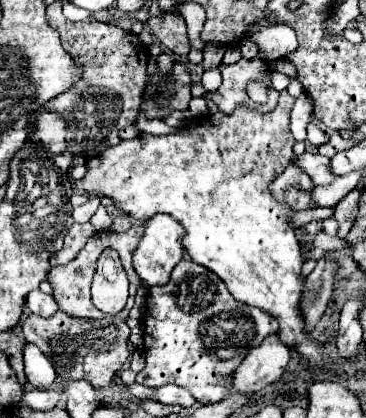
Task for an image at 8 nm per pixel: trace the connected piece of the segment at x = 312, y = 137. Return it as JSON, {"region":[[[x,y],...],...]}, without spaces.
{"region":[[[309,124],[309,128],[307,128],[307,140],[313,146],[321,146],[321,144],[327,144],[329,142],[329,136],[317,124]]]}

